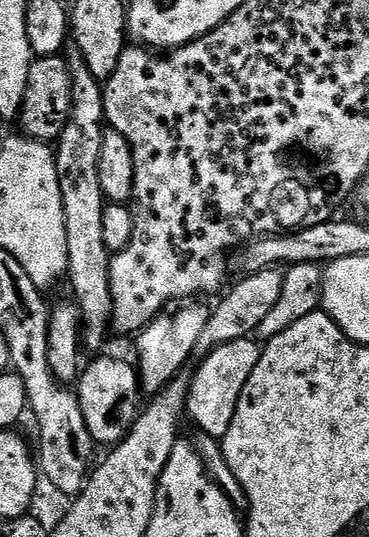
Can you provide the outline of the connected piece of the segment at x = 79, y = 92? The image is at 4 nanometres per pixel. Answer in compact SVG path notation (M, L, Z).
M65 47L62 55L68 62L72 79L72 109L59 140L55 141L54 151L58 186L62 192L62 210L66 218L66 280L72 283L71 295L80 309L83 347L100 348L104 344L104 335L110 332L112 315L112 295L108 282L110 253L102 242L102 214L106 201L98 182L97 164L101 136L106 127L104 89L101 81L90 74L90 66L86 66L76 47Z

